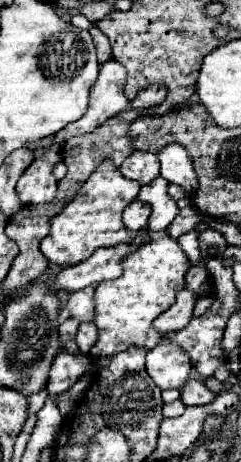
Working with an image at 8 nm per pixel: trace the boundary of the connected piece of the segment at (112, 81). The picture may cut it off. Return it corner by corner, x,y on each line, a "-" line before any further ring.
115,59
105,61
101,65
99,79
91,89
87,113
81,119
73,121
73,125
67,125
65,129
61,129
61,133
55,135
55,141
61,145
69,137
91,133
95,127
99,127
101,123
111,119
115,113
129,109
131,101
123,93
125,77
127,77
127,71
119,61
115,61

